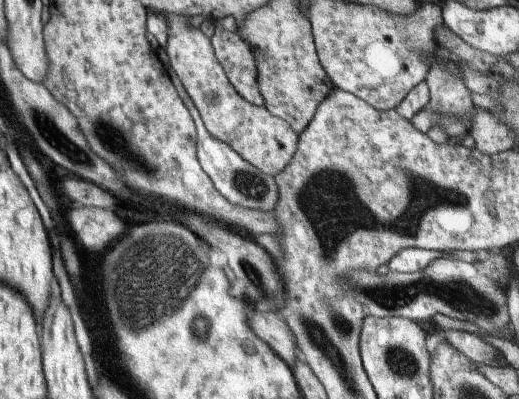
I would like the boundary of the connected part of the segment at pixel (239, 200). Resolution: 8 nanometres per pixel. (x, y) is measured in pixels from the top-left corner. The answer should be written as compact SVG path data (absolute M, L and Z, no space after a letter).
M172 68L167 69L167 72L170 83L176 88L180 101L182 101L184 107L186 107L188 115L190 115L194 122L196 128L195 154L198 163L202 171L210 178L216 191L221 193L224 199L228 200L232 205L240 206L248 210L262 212L272 211L272 209L274 209L274 203L276 203L276 199L278 199L278 189L276 189L276 183L274 183L273 177L258 171L256 167L250 165L245 159L242 159L229 145L212 137L208 131L206 131L198 110L194 107L192 101L190 101L190 97L186 95L180 79L176 77Z

